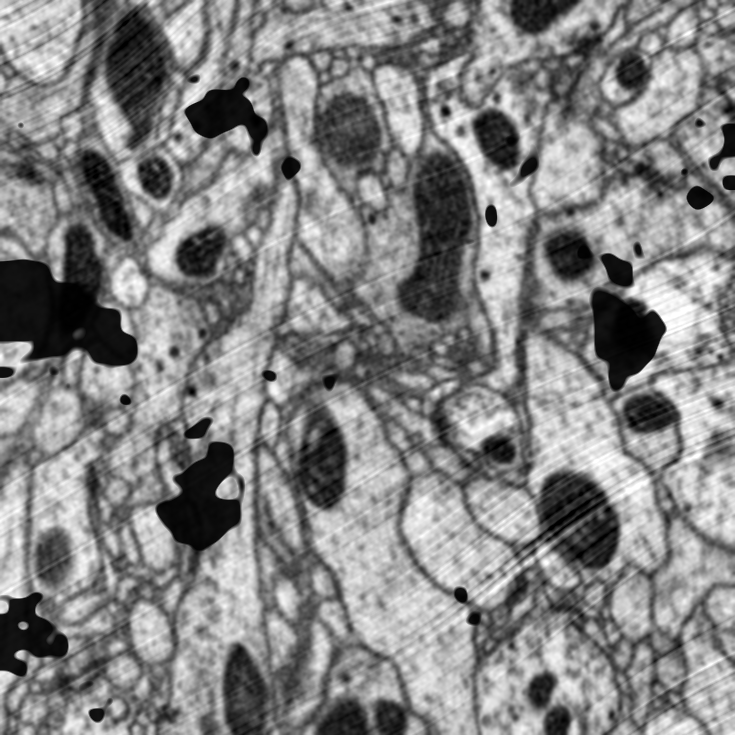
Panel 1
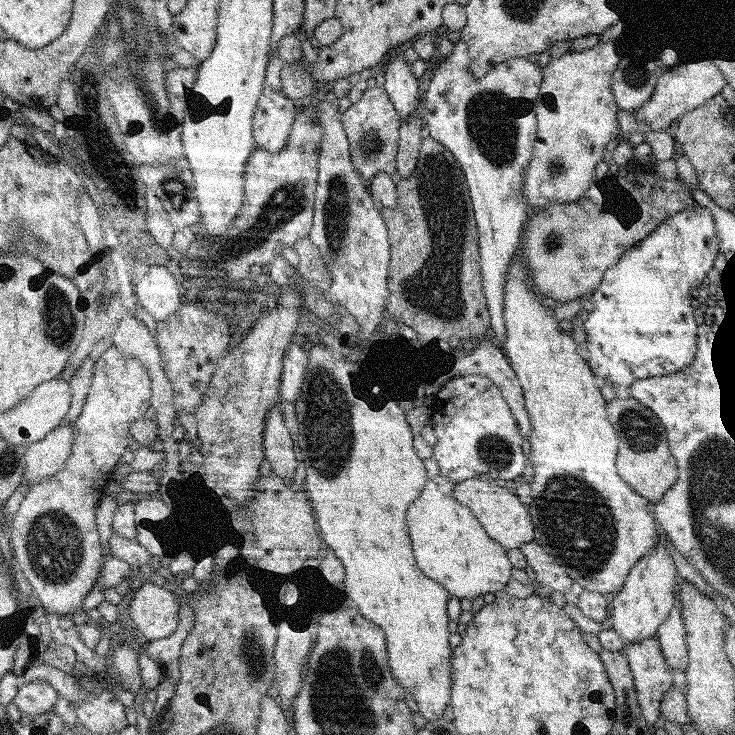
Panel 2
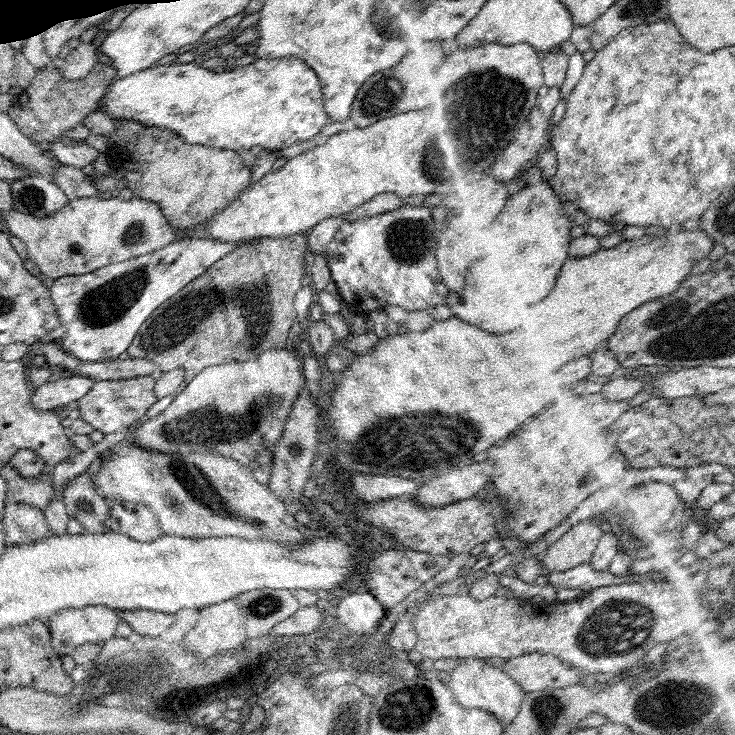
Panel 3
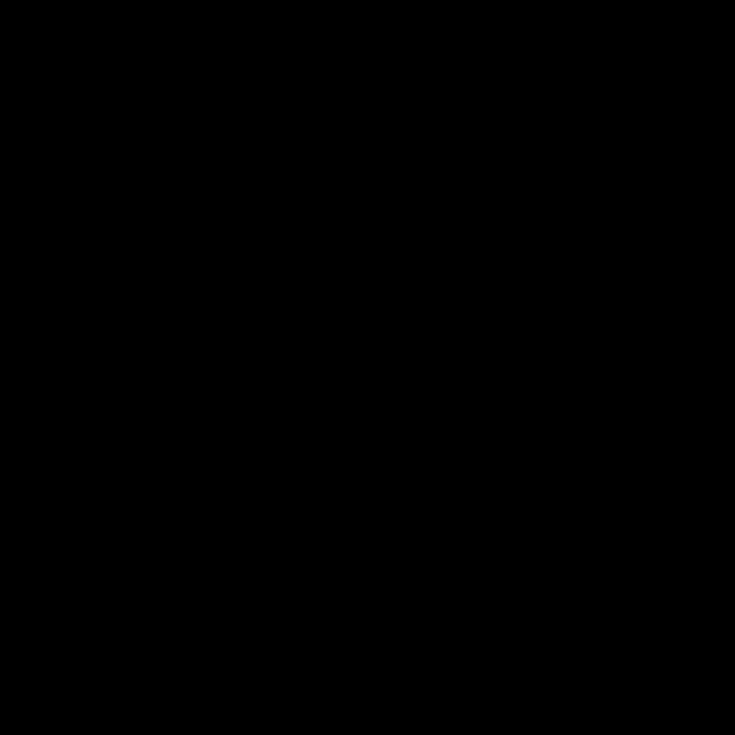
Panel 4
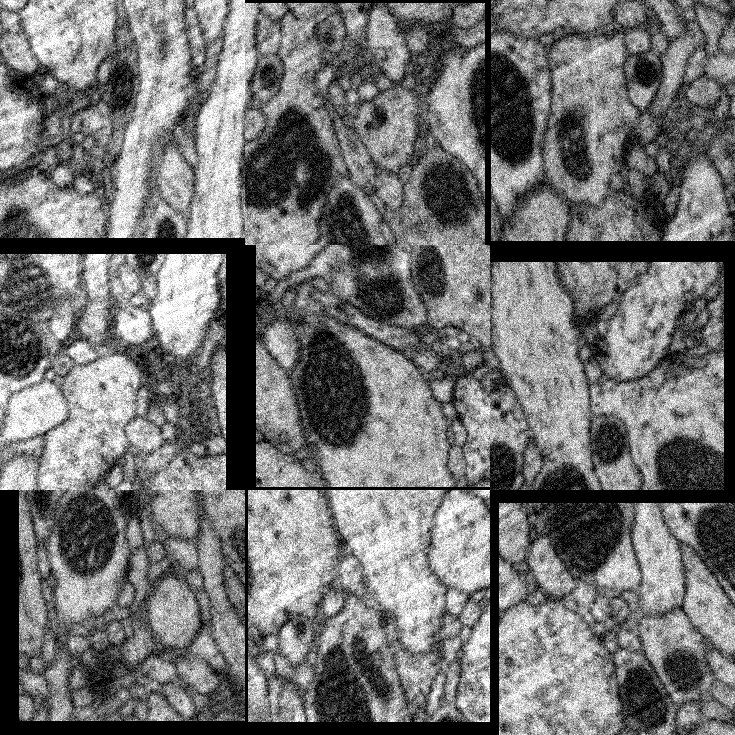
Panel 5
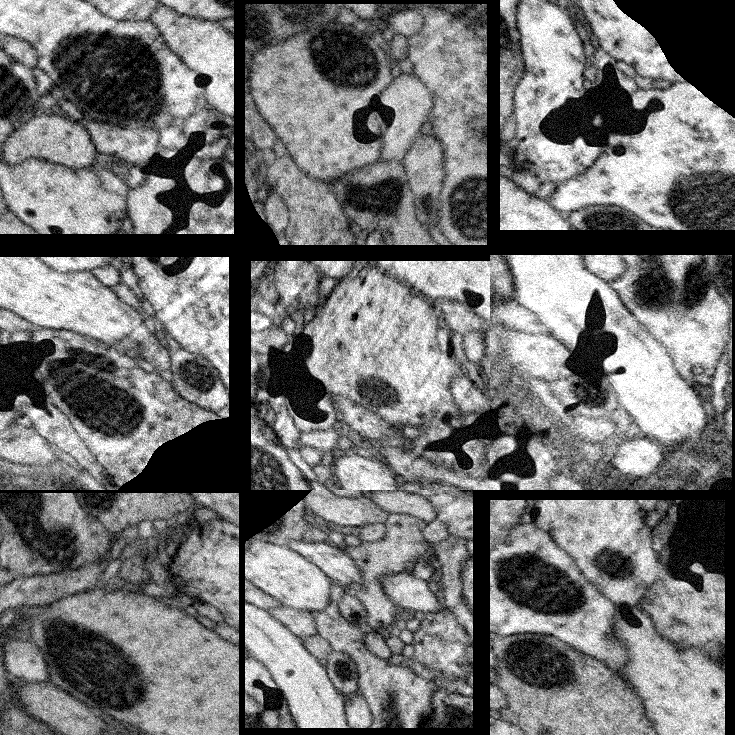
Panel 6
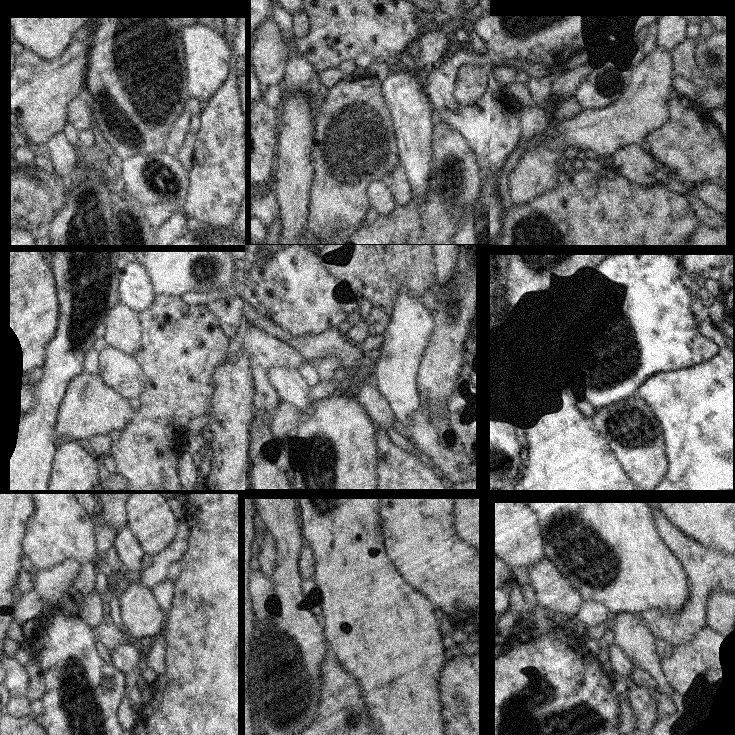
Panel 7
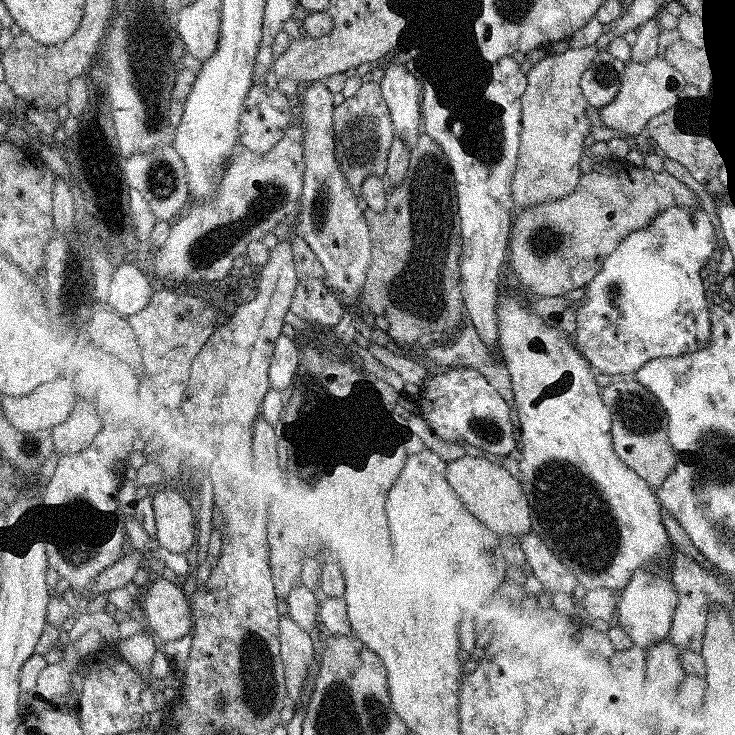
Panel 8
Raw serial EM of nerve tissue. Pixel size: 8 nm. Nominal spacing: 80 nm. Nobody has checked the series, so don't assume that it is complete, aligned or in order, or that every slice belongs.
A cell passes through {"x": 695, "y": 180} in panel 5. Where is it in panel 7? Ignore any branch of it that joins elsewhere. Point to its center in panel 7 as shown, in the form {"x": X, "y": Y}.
{"x": 634, "y": 318}

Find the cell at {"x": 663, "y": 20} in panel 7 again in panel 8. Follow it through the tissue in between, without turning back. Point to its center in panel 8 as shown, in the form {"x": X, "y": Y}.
{"x": 646, "y": 47}

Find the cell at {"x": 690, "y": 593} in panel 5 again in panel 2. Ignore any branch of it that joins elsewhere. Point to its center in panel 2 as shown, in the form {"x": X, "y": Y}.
{"x": 711, "y": 701}

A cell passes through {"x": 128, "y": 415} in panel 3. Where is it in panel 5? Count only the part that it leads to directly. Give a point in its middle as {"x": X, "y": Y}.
{"x": 389, "y": 126}

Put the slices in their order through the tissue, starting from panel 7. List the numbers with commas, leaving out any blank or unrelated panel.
7, 1, 8, 2, 3, 6, 5

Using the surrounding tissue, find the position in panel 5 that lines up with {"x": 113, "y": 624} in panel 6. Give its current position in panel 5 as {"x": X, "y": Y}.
{"x": 383, "y": 382}

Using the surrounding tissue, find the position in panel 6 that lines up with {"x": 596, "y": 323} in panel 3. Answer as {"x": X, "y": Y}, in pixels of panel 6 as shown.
{"x": 54, "y": 316}

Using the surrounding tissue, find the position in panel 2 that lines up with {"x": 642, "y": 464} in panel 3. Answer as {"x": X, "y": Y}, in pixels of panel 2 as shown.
{"x": 204, "y": 614}

